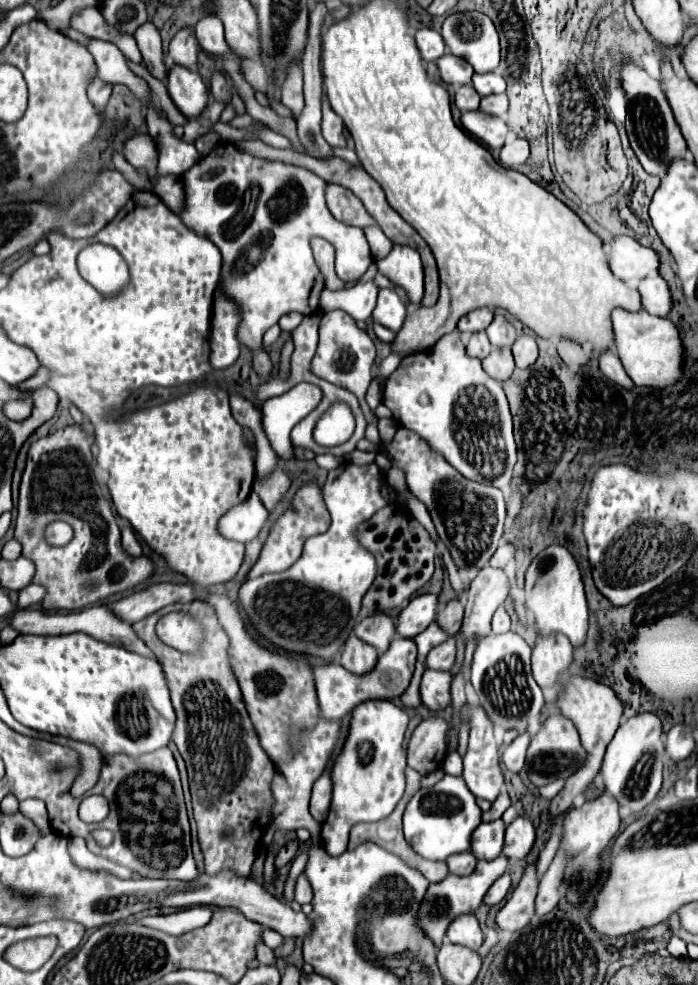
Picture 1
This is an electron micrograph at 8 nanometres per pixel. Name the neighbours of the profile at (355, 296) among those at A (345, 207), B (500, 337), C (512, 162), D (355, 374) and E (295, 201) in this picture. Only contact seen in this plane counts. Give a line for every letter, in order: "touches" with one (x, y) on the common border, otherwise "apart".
A: apart
B: apart
C: apart
D: touches (341, 310)
E: touches (320, 299)

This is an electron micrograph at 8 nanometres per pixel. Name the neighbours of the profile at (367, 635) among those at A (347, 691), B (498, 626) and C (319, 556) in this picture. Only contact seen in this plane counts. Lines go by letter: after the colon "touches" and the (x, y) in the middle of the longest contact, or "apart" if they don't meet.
A: touches (388, 646)
B: apart
C: touches (356, 623)

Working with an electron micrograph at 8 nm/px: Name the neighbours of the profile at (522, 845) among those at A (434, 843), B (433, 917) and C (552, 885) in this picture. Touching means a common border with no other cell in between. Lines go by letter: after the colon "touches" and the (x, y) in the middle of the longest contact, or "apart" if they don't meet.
A: apart
B: touches (507, 858)
C: apart

